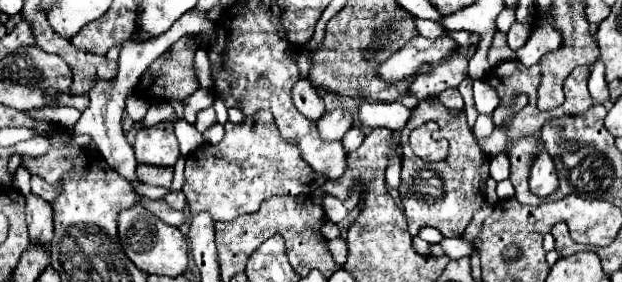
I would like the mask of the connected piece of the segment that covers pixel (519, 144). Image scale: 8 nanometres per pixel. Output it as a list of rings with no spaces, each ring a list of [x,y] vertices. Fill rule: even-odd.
[[[521,137],[513,141],[509,149],[511,159],[511,183],[515,187],[515,199],[523,205],[539,205],[539,197],[533,195],[527,187],[527,171],[533,165],[537,141],[535,137]]]

